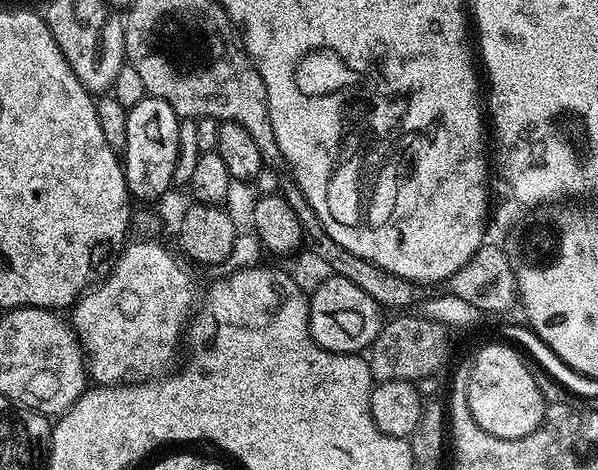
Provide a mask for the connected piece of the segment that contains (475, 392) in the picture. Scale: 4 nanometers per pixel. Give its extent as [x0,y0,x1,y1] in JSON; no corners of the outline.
[467,344,547,439]

